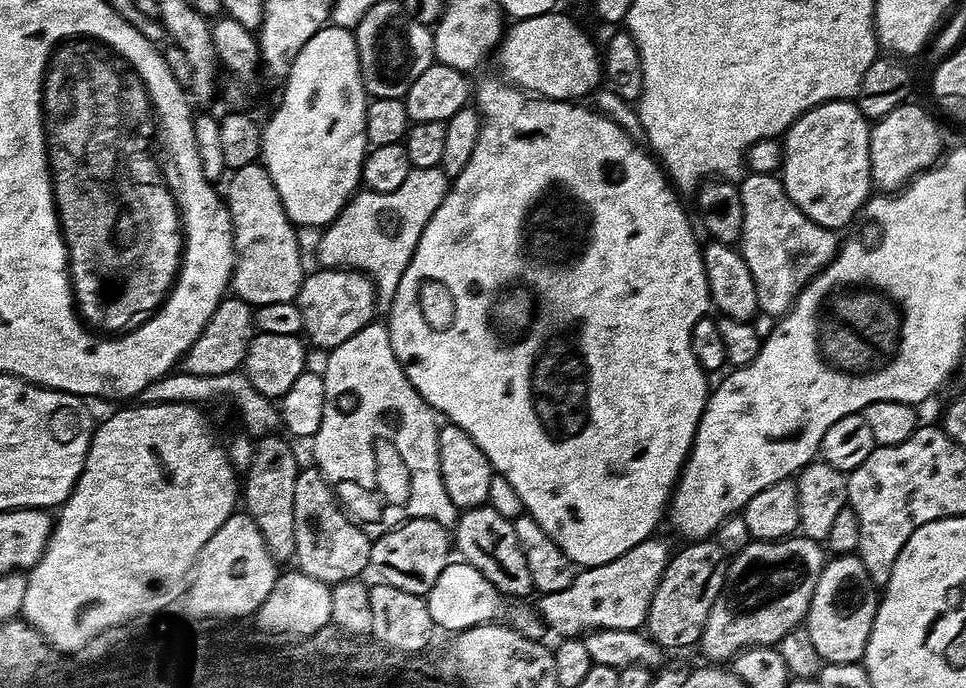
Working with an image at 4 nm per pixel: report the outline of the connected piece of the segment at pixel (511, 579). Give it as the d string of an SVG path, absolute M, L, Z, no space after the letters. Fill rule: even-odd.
M466 508L459 513L454 528L454 548L460 551L459 559L480 571L501 597L533 595L534 589L530 578L530 566L526 566L526 554L514 534L511 520L502 518L498 510L489 508Z

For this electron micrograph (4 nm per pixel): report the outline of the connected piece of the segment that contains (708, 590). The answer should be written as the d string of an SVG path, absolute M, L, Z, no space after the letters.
M715 539L697 540L683 546L685 548L677 551L668 561L648 607L647 635L665 649L684 648L687 644L699 645L710 606L714 606L714 598L718 598L722 590L730 563Z

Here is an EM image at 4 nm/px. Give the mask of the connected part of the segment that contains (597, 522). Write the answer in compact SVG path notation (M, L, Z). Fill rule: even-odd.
M497 78L497 80L484 80L484 81L482 81L482 82L481 82L481 84L480 84L480 89L478 89L478 90L477 90L477 92L476 92L476 89L475 89L475 92L474 92L474 104L475 104L475 107L476 107L476 108L477 108L477 109L478 109L478 111L479 111L479 114L480 114L480 122L481 122L481 126L480 126L480 133L479 133L479 134L478 134L478 142L474 142L474 154L470 154L470 162L466 162L466 170L462 170L462 174L458 174L458 175L457 175L457 176L455 176L455 177L454 177L454 179L453 179L453 180L452 180L452 181L451 181L451 184L450 184L450 187L449 187L449 189L448 189L448 193L447 193L447 194L446 194L446 198L445 198L445 199L444 199L444 201L443 201L443 202L442 202L442 206L438 206L438 210L434 210L434 218L430 218L430 222L426 222L426 230L422 230L422 238L418 238L418 246L417 246L417 247L416 247L416 249L415 249L415 250L414 250L414 254L413 254L413 255L412 255L412 257L411 257L411 258L410 258L410 266L406 266L406 274L402 274L402 282L398 282L398 290L397 290L397 291L396 291L396 293L395 293L395 294L394 294L394 298L393 298L393 299L392 299L392 306L391 306L391 309L390 309L390 311L389 311L389 312L388 312L388 313L387 313L387 316L388 316L388 315L389 315L389 316L388 316L388 317L386 317L386 323L387 323L387 325L388 325L388 333L389 333L389 334L390 334L390 342L391 342L391 343L392 343L392 349L393 349L393 350L394 350L394 354L395 354L395 355L396 355L396 357L397 357L397 358L398 358L398 362L399 362L399 363L400 363L400 365L401 365L401 366L402 366L402 370L403 370L403 371L404 371L404 373L405 373L405 374L406 374L406 378L407 378L407 379L408 379L408 381L410 381L410 383L412 383L412 384L413 384L413 386L415 386L415 387L416 387L416 394L417 394L417 397L419 397L419 399L420 399L420 400L421 400L421 401L423 401L423 403L424 403L424 400L425 400L425 402L426 402L426 403L428 403L428 404L429 404L429 406L430 406L430 407L432 407L432 408L437 408L437 410L438 410L438 411L440 411L440 412L441 412L441 414L442 414L442 415L444 415L444 416L445 416L445 417L444 417L444 418L443 418L443 419L444 419L444 420L445 420L445 421L448 421L448 422L451 422L451 423L454 423L454 424L456 424L456 425L457 425L457 426L459 426L459 428L461 428L461 429L462 429L462 430L466 430L466 434L470 434L470 438L474 438L474 442L478 442L478 446L479 446L479 447L480 447L480 448L481 448L481 450L482 450L482 451L484 451L484 453L485 453L485 454L486 454L486 458L487 458L487 459L488 459L488 460L489 460L489 461L490 461L490 462L491 462L491 463L492 463L492 466L493 466L493 469L495 469L495 471L496 471L496 472L497 472L497 473L499 473L499 475L502 475L502 476L504 476L504 477L505 477L505 478L506 478L506 482L510 482L510 486L514 486L514 490L518 490L518 498L522 498L522 502L523 502L523 503L524 503L524 507L525 507L525 509L526 509L526 512L527 512L527 515L529 515L529 516L532 516L532 517L533 517L533 518L534 518L534 522L538 522L538 526L542 526L542 530L546 530L546 534L550 534L550 538L551 538L551 539L552 539L552 540L553 540L553 541L554 541L554 542L558 542L558 546L559 546L559 547L560 547L560 549L561 549L561 550L563 550L563 552L565 552L565 554L567 554L567 555L568 555L568 556L569 556L569 557L570 557L570 559L572 559L572 562L573 562L573 564L575 564L575 565L577 565L577 566L579 566L579 567L580 567L580 568L593 568L593 567L594 567L594 566L602 566L602 562L614 562L614 558L618 558L618 557L619 557L619 556L621 556L621 555L622 555L622 554L626 554L626 550L630 550L630 549L631 549L631 548L633 548L633 547L634 547L634 546L638 546L638 545L639 545L639 544L640 544L640 543L642 543L642 541L643 541L643 540L647 540L647 539L649 539L649 537L651 537L651 536L652 536L652 535L653 535L653 533L655 533L655 532L652 532L652 531L654 531L654 530L655 530L655 528L656 528L656 527L658 527L658 526L659 526L659 524L660 524L660 520L661 520L661 524L662 524L662 521L663 521L663 520L664 520L664 519L665 519L665 516L666 516L666 509L667 509L667 507L668 507L668 501L669 501L669 500L671 500L671 499L672 499L672 490L673 490L673 488L675 488L675 486L676 486L676 482L677 482L677 480L679 480L679 478L680 478L680 472L681 472L681 470L683 470L683 468L684 468L684 463L685 463L685 462L687 462L687 461L688 461L688 451L690 451L690 450L691 450L691 448L692 448L692 443L693 443L693 442L694 442L694 434L695 434L695 433L696 433L696 431L697 431L697 430L698 430L698 422L699 422L699 421L700 421L700 419L701 419L701 418L702 418L702 410L703 410L703 409L704 409L704 407L705 407L705 406L706 406L706 402L707 402L707 401L708 401L708 393L709 393L709 391L710 391L710 383L709 383L709 384L708 384L708 380L709 380L709 377L708 377L708 376L707 376L707 375L706 375L706 373L705 373L705 371L704 371L704 369L703 369L703 368L701 368L701 367L700 367L700 363L699 363L699 362L698 362L698 358L694 358L694 350L693 350L693 349L692 349L692 347L691 347L691 346L690 346L690 334L691 334L691 333L692 333L692 331L693 331L693 330L694 330L694 322L698 322L698 321L699 321L699 320L701 320L701 318L702 318L702 317L704 317L704 315L705 315L705 314L706 314L706 313L707 313L707 312L708 312L708 311L709 311L709 308L710 308L710 297L709 297L709 295L708 295L708 283L707 283L707 282L706 282L706 270L705 270L705 269L704 269L704 253L703 253L703 251L702 251L702 244L701 244L701 241L700 241L700 240L699 240L699 239L697 239L697 238L696 238L696 237L695 237L695 236L694 236L694 234L693 234L693 233L692 233L692 220L691 220L691 219L690 219L690 216L687 216L687 214L686 214L686 213L684 213L684 208L683 208L683 206L682 206L682 205L680 205L680 200L679 200L679 198L680 198L680 199L681 199L681 197L680 197L680 196L679 196L679 195L678 195L678 192L677 192L677 189L676 189L676 188L675 188L675 187L673 187L673 185L672 185L672 184L671 184L671 183L669 183L669 181L668 181L668 180L667 180L667 179L666 179L666 173L665 173L665 171L664 171L664 169L663 169L663 167L661 167L661 165L660 165L660 164L659 164L659 163L657 163L657 161L656 161L656 160L655 160L655 159L653 159L653 157L652 157L652 156L651 156L651 155L649 155L649 153L648 153L648 152L647 152L647 151L645 151L645 149L644 149L644 148L643 148L643 147L641 147L641 148L642 148L642 149L640 149L640 148L639 148L639 146L640 146L640 144L639 144L639 143L637 143L637 141L636 141L636 140L635 140L635 139L632 139L632 137L630 137L630 136L629 136L629 135L628 135L628 133L627 133L627 132L624 132L624 131L623 131L623 129L621 129L621 128L620 128L620 127L619 127L619 125L617 125L617 124L616 124L616 123L615 123L615 121L613 121L613 120L612 120L612 119L611 119L611 117L609 117L609 116L607 116L607 115L603 115L603 114L601 114L601 113L600 113L600 112L599 112L599 111L596 111L596 110L593 110L593 109L592 109L592 108L591 108L591 110L592 110L592 112L591 112L591 110L590 110L590 109L588 109L588 108L583 108L583 107L584 107L584 106L585 106L585 105L584 105L584 104L583 104L583 103L580 103L580 102L569 102L569 101L567 101L567 100L545 100L545 99L543 99L543 98L529 98L529 97L528 97L528 96L527 96L527 95L525 95L525 93L524 93L524 92L523 92L523 91L521 91L521 89L519 89L519 88L517 88L517 87L515 87L515 86L513 86L513 85L511 85L511 84L509 84L509 83L507 83L507 82L505 82L505 81L504 81L504 80L503 80L503 79L500 79L500 78Z

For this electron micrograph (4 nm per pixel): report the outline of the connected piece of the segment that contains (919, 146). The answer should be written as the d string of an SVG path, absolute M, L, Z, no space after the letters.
M905 102L890 110L890 114L886 114L871 125L868 133L872 182L877 189L888 194L903 188L921 172L928 171L942 156L940 132L936 129L931 114L912 103Z

